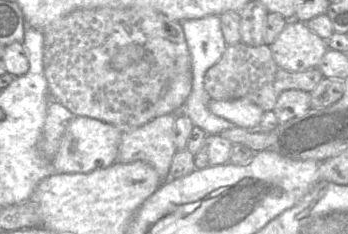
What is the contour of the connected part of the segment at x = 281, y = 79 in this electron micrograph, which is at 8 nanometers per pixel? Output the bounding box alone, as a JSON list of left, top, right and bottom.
[204,42,323,112]

